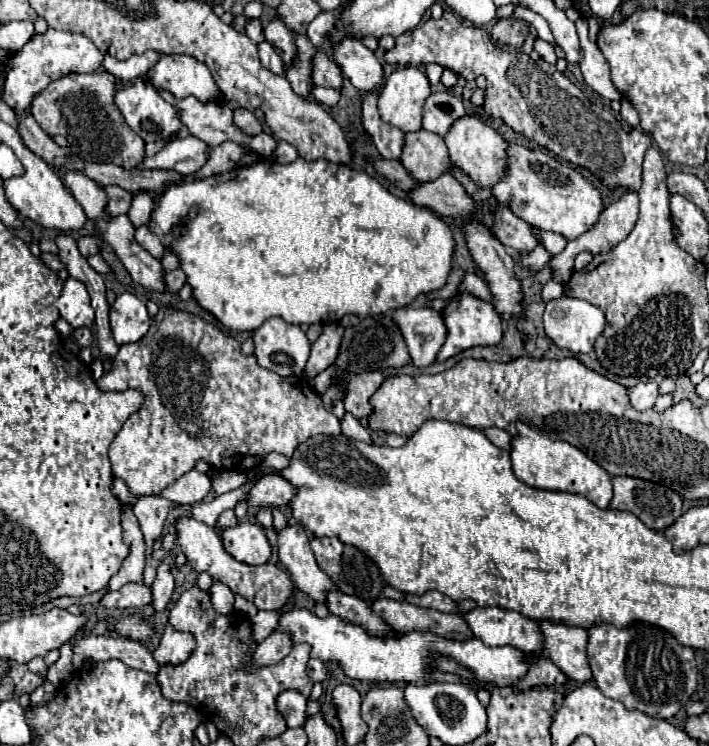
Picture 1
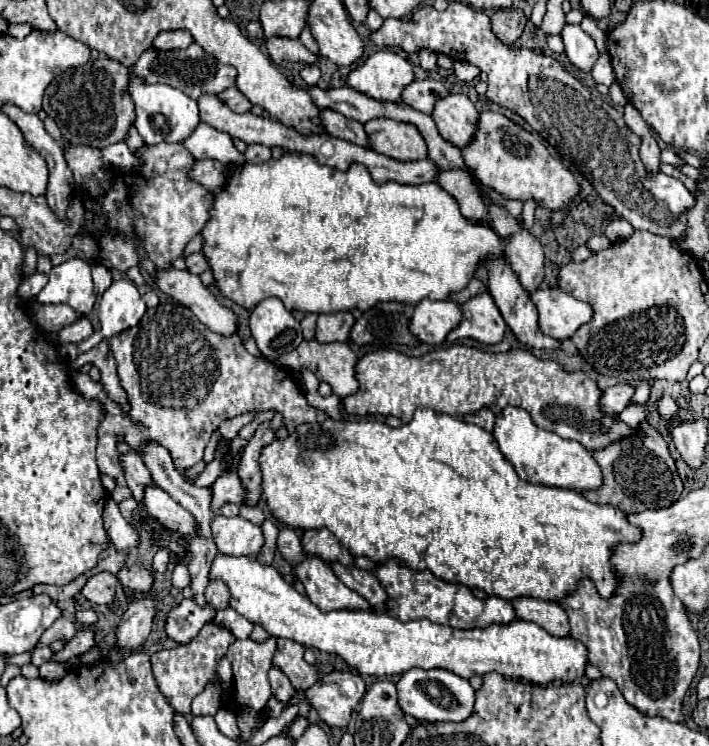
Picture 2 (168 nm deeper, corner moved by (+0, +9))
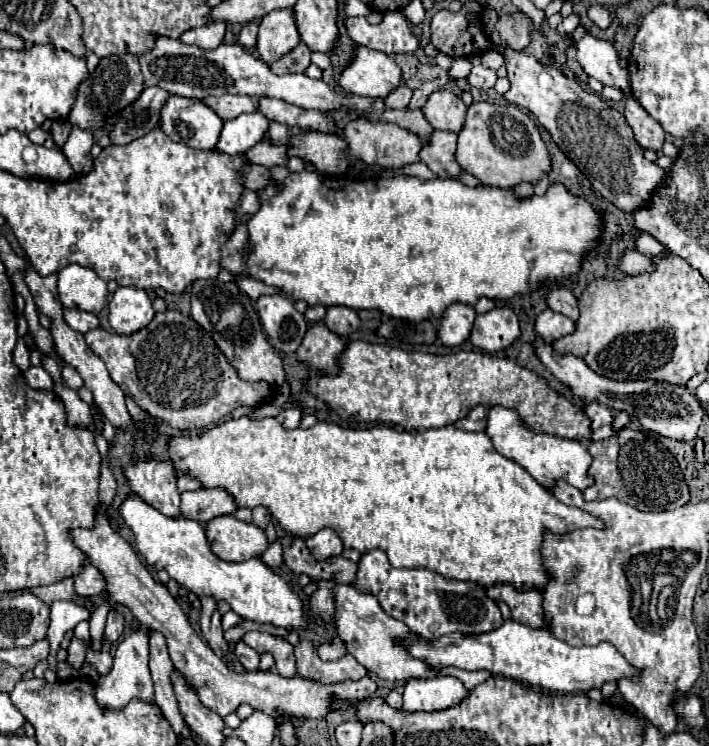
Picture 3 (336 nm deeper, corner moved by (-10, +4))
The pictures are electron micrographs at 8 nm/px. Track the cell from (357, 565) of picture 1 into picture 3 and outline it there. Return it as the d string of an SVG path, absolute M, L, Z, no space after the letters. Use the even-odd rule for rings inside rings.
M322 528L314 536L306 538L306 546L310 548L310 552L316 560L326 560L330 556L340 556L342 550L344 550L344 544L342 544L340 536L332 528Z

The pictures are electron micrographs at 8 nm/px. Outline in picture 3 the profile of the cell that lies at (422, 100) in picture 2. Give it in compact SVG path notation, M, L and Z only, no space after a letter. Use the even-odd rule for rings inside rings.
M400 86L396 92L392 92L392 96L386 98L386 106L388 108L406 108L410 104L412 98L412 90L408 86Z

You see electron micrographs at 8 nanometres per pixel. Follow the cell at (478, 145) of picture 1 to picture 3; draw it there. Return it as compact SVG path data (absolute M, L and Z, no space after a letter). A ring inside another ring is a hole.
M438 90L438 92L430 94L422 112L436 130L460 134L460 130L464 128L464 122L466 122L468 106L452 90Z

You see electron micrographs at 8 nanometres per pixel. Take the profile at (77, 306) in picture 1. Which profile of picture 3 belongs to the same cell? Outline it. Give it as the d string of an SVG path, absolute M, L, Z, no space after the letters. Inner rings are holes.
M70 264L58 272L58 294L62 306L98 314L106 306L108 288L92 268Z

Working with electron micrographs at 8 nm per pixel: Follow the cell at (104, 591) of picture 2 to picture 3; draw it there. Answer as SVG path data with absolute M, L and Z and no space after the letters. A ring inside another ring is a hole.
M86 564L84 570L74 576L74 584L76 584L76 592L84 598L92 598L92 596L98 596L106 590L106 580L102 576L102 572L98 568L94 568L92 564Z

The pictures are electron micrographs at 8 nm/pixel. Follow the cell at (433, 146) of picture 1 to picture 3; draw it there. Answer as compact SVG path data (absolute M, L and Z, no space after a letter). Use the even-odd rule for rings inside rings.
M354 118L346 126L342 126L342 138L348 142L348 154L364 160L366 164L382 164L382 166L406 166L420 162L422 140L408 132L398 124L372 124L366 118Z

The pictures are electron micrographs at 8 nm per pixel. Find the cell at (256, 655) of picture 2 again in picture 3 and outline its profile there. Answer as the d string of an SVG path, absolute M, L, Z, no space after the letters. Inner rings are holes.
M242 640L236 644L234 654L236 654L238 662L240 662L248 672L258 672L258 670L260 670L260 668L258 668L258 664L260 664L260 654L258 654L254 648L250 648L248 644L244 644Z

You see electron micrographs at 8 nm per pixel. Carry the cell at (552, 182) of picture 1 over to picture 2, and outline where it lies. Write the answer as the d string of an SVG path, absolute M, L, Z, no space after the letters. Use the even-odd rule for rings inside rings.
M496 111L480 113L474 139L462 147L462 157L466 169L470 169L482 185L496 189L506 199L526 201L532 197L548 209L566 209L580 191L572 173L558 159L548 155L548 149L532 133Z

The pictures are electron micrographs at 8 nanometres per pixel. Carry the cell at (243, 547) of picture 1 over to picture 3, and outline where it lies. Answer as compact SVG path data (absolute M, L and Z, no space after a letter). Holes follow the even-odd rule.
M232 514L210 520L206 524L206 536L212 552L226 562L260 558L270 546L262 528L256 524L240 522Z

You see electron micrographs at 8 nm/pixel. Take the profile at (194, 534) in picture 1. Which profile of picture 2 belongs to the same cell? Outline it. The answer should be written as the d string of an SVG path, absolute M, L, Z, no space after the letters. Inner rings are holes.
M148 485L144 491L144 511L162 521L166 527L190 537L194 533L194 517L180 507L164 489L158 485Z

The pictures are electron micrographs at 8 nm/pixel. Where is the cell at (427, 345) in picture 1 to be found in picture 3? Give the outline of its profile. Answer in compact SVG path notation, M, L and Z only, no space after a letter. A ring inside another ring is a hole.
M454 302L442 314L442 324L438 328L438 338L444 346L458 346L462 344L472 330L476 312L472 306Z

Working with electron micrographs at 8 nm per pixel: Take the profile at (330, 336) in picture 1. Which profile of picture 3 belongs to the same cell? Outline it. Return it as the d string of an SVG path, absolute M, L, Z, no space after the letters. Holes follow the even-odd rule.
M332 306L326 312L324 326L342 338L348 338L352 332L356 332L360 328L360 316L352 308Z

